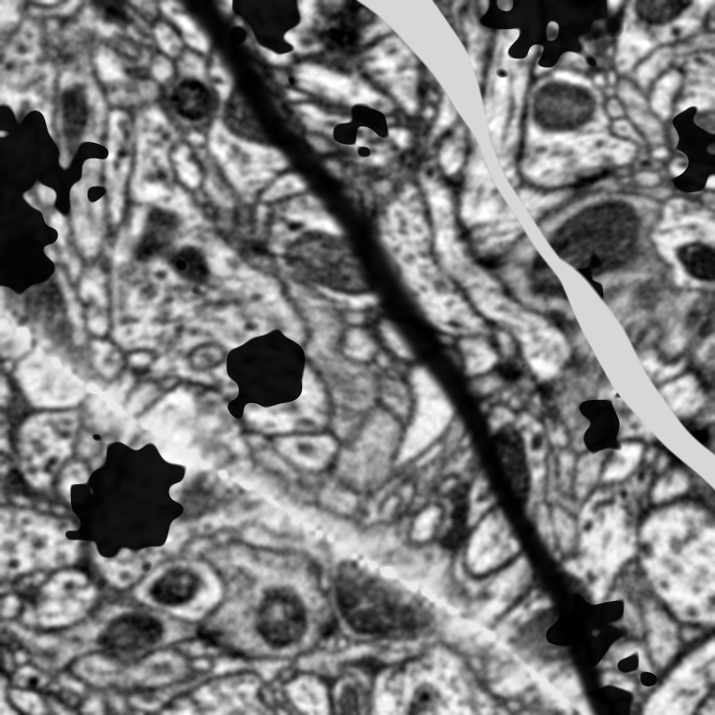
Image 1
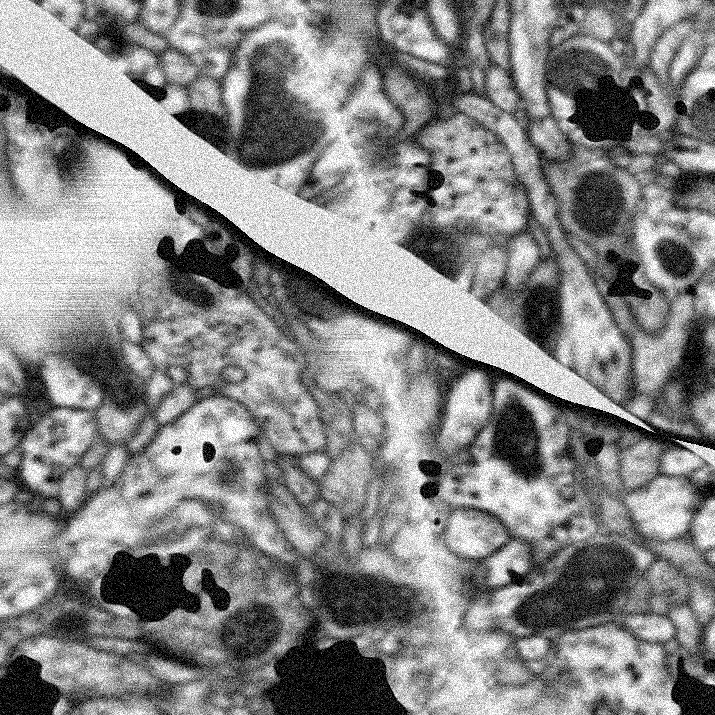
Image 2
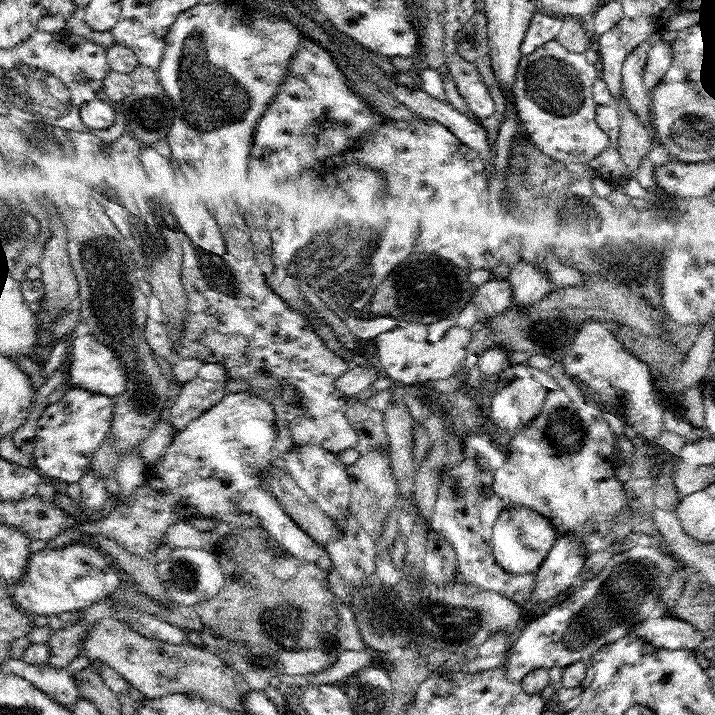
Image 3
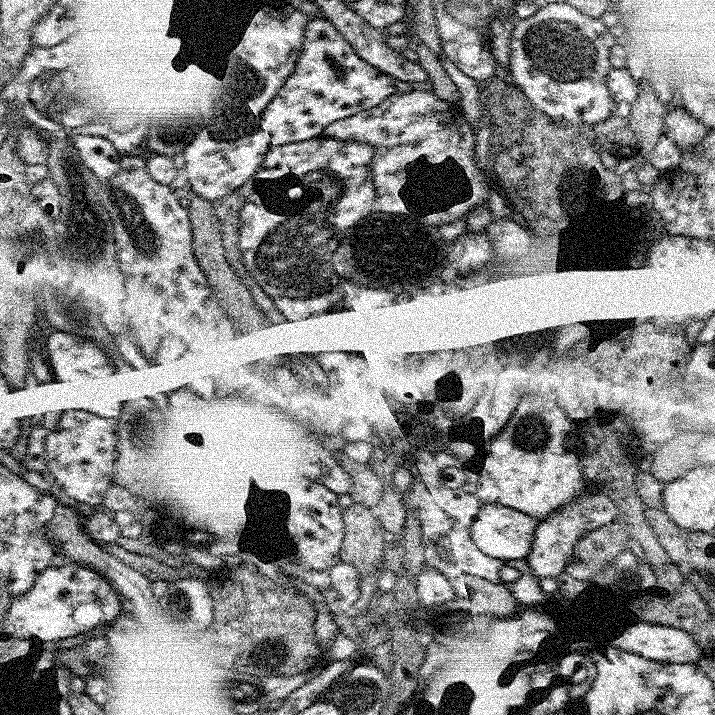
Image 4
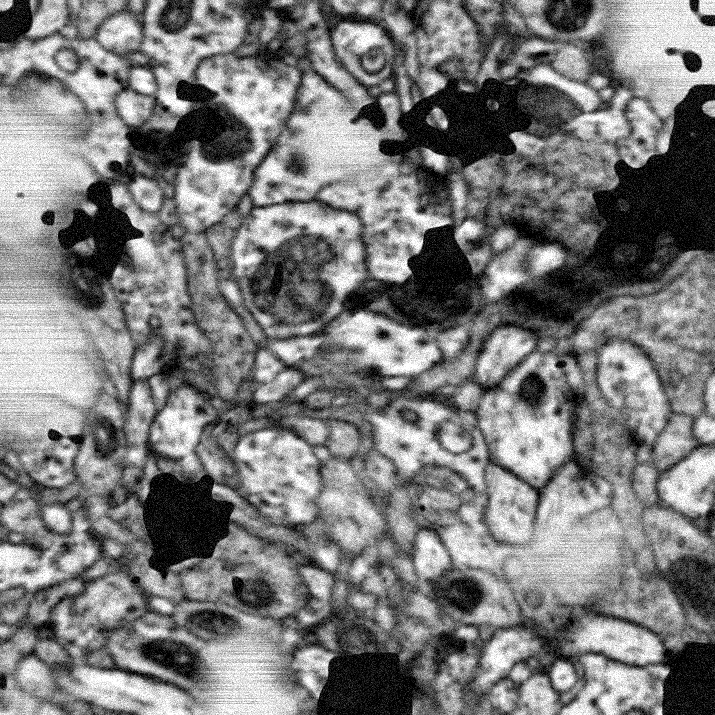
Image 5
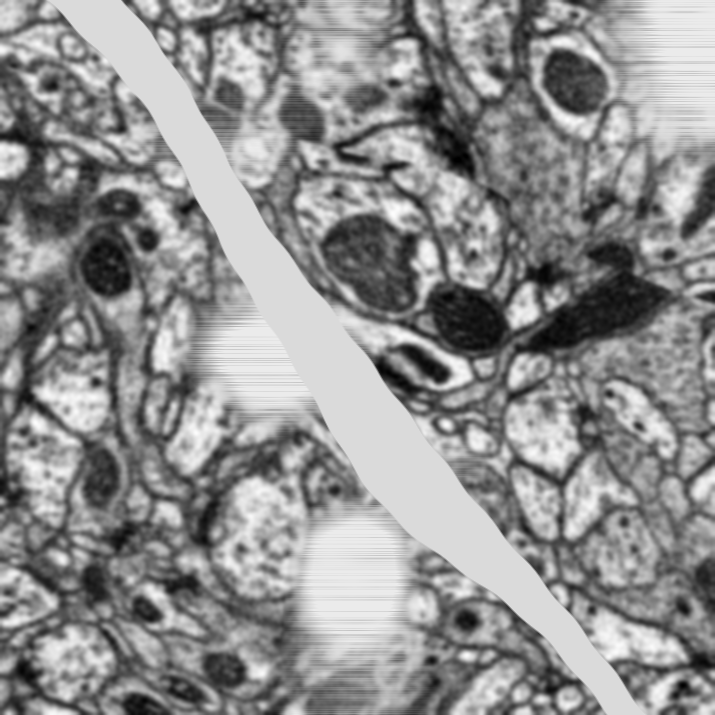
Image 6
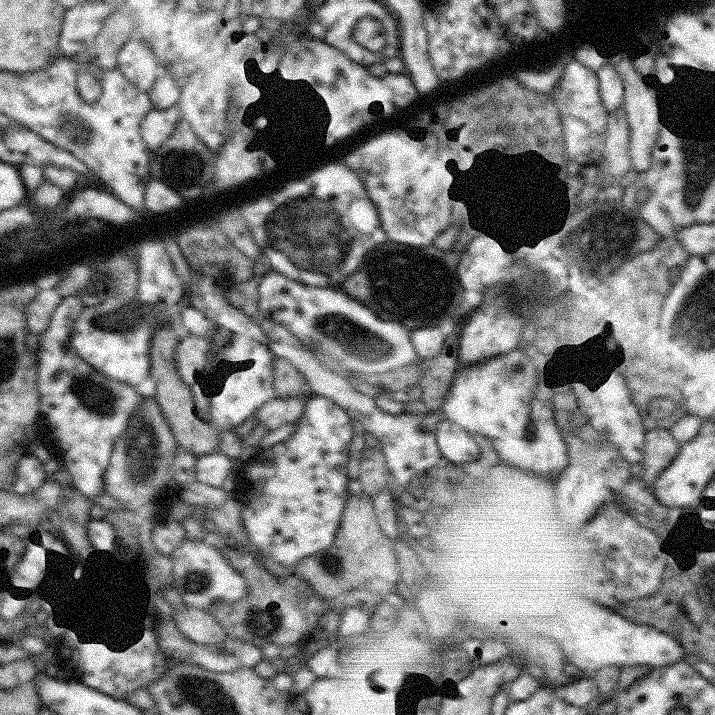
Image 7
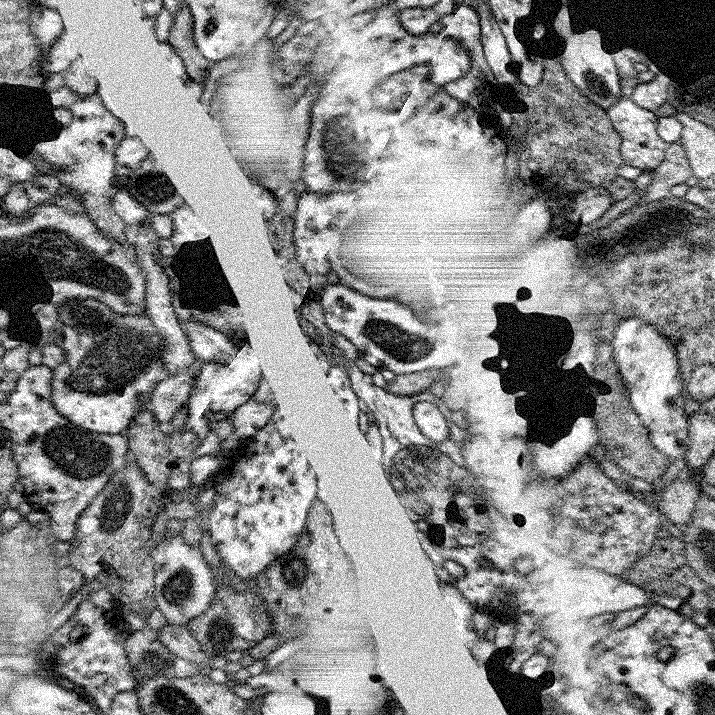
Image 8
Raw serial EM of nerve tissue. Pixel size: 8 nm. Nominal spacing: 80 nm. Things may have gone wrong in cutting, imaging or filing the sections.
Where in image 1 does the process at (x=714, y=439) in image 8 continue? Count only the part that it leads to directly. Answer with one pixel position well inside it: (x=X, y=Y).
(x=588, y=471)

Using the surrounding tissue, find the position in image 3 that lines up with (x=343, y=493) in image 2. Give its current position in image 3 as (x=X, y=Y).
(x=369, y=488)

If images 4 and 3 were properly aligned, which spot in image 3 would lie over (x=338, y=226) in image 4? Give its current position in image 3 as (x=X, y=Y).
(x=382, y=268)

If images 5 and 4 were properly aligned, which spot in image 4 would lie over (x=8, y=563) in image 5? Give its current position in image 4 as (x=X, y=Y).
(x=56, y=584)

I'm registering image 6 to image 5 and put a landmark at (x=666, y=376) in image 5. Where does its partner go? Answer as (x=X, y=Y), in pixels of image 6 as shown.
(x=664, y=402)

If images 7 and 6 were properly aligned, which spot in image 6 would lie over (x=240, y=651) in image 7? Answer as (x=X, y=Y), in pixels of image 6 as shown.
(x=195, y=691)

